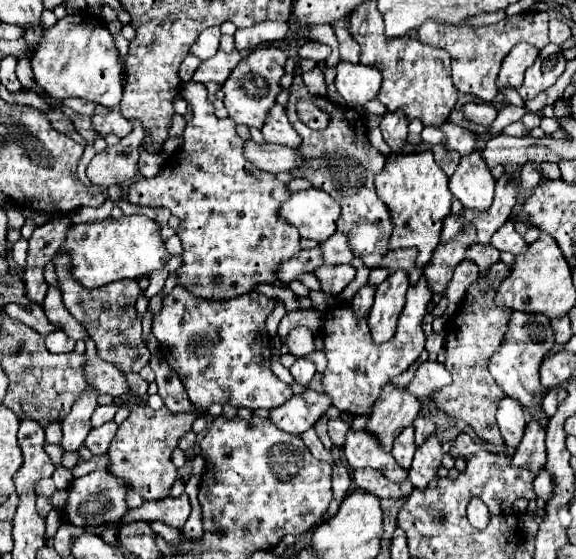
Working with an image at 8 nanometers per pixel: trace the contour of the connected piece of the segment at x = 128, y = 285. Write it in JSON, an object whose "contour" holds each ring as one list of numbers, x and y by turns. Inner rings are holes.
{"contour":[[55,254,53,264,55,264,57,276,59,276,63,304,71,312,71,316,87,328,91,340,97,346,99,358,105,362,111,362,117,370,121,370,125,374,139,372,143,366,147,366,149,364,149,350,143,342,141,318,135,312,135,300,141,292,141,288,137,286,137,280,119,280,111,282,103,288,87,290,85,286,79,286,79,282,75,282,71,278,71,262,67,256]]}

